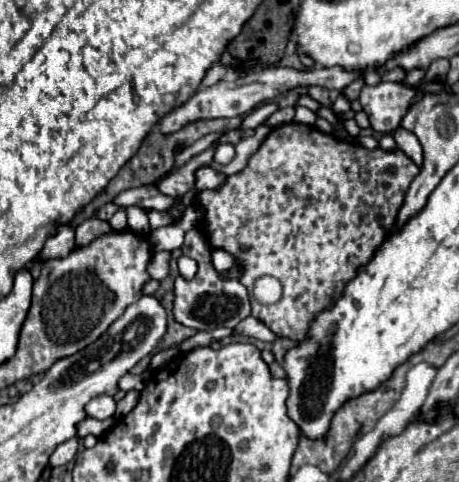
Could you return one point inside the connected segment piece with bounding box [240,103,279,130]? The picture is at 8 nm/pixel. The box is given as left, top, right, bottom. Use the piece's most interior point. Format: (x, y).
(258, 116)

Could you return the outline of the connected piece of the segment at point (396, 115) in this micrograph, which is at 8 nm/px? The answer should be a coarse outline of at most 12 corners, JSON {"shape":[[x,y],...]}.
{"shape":[[363,86],[359,102],[371,128],[401,126],[415,96],[411,86]]}

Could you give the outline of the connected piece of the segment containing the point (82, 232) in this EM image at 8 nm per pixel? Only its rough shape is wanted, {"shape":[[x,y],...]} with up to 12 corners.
{"shape":[[85,220],[75,230],[77,248],[113,232],[109,222]]}

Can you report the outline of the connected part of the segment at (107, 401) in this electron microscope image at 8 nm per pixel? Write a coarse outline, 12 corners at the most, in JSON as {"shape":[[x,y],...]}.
{"shape":[[101,394],[85,404],[85,414],[107,420],[115,414],[113,396]]}

